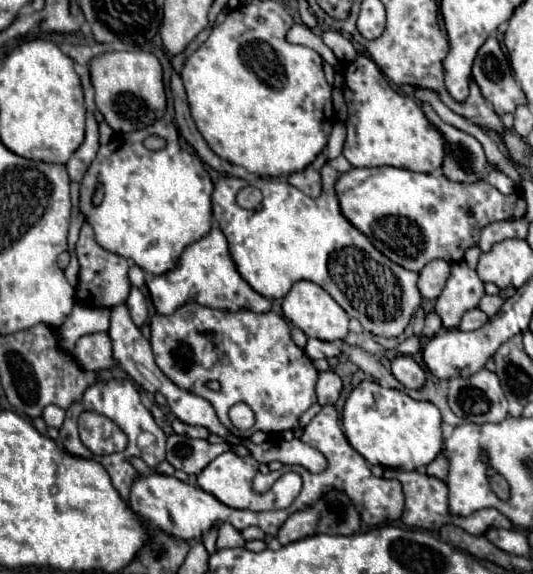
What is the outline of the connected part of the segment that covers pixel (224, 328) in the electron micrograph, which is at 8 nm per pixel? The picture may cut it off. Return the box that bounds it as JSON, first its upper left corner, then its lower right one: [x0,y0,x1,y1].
[151,302,317,438]

